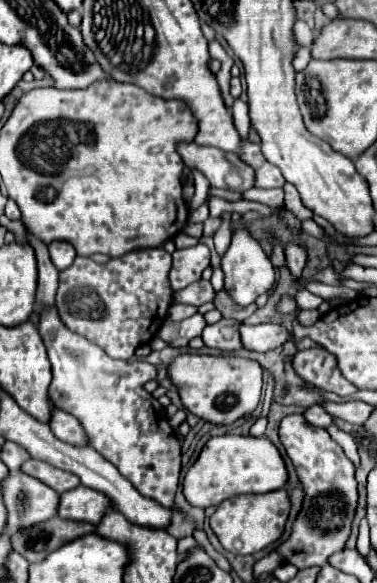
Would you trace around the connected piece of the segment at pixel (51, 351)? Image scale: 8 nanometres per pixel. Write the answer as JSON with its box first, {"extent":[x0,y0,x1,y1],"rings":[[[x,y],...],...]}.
{"extent":[39,309,181,509],"rings":[[[55,309],[53,313],[45,313],[45,317],[41,317],[39,335],[47,347],[47,355],[51,361],[53,381],[49,387],[49,395],[51,395],[53,405],[57,409],[63,409],[75,415],[81,421],[89,437],[89,445],[95,451],[99,451],[107,461],[111,461],[119,469],[119,473],[125,475],[141,495],[171,509],[173,497],[179,487],[179,475],[181,475],[181,443],[167,421],[165,409],[159,405],[159,401],[151,393],[143,389],[147,381],[157,377],[157,369],[147,361],[111,359],[99,345],[91,343],[83,335],[77,335],[65,329]]]}

